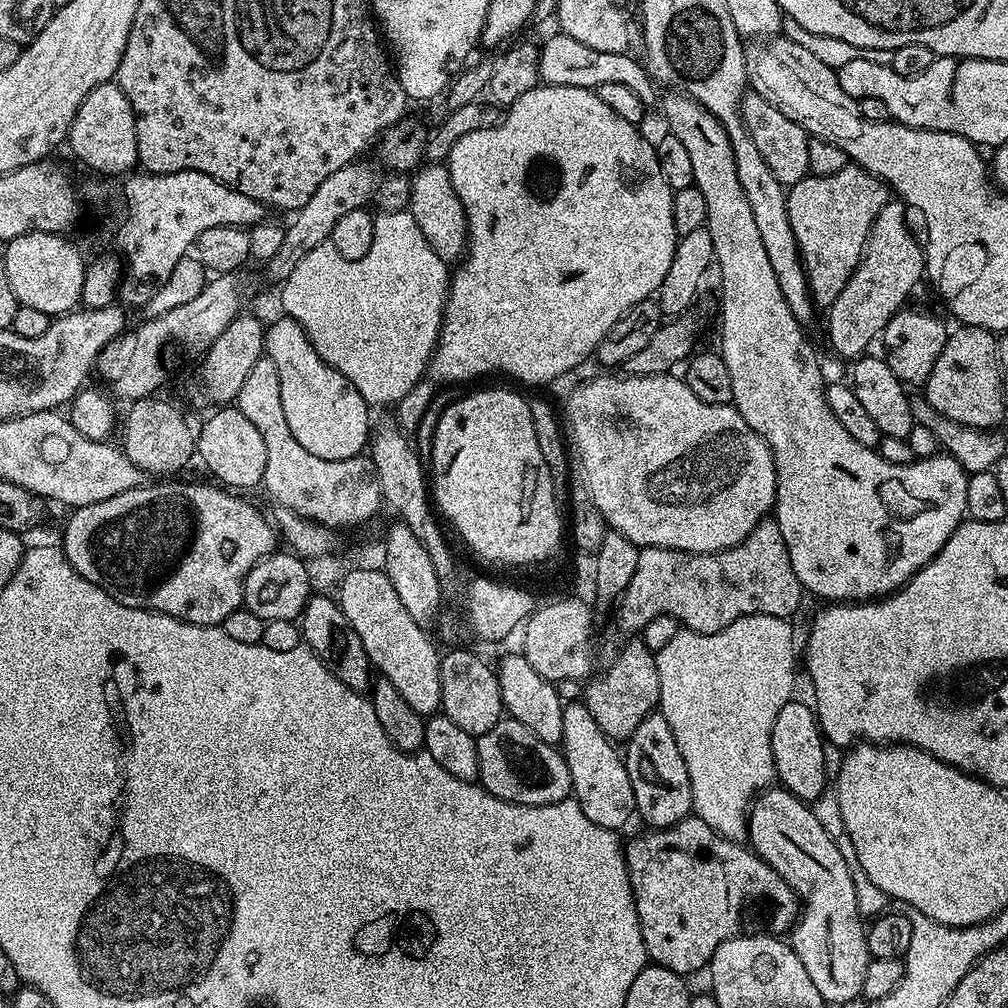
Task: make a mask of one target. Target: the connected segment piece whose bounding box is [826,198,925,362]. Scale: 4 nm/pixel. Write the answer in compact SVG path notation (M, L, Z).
M896 198L889 199L882 210L878 210L866 238L860 265L850 282L842 286L842 294L827 305L828 344L845 362L860 359L875 340L877 343L892 315L905 307L904 299L925 275L924 249L921 241L908 233L907 218L903 203Z

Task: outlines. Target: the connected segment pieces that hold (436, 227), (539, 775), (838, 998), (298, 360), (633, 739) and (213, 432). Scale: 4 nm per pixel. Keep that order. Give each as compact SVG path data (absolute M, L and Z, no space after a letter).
M425 163L411 173L410 179L410 202L406 210L412 215L414 222L418 222L422 238L430 242L430 250L434 250L434 254L438 254L444 264L455 265L468 247L468 219L454 190L454 182L450 182L447 163Z
M505 718L476 742L479 783L485 792L494 794L511 804L529 804L537 808L543 804L557 804L569 799L572 791L570 770L563 755L553 745L542 742L522 722Z
M773 786L752 801L746 840L751 851L765 860L802 901L800 918L792 925L790 943L818 994L832 1006L857 999L870 959L868 934L856 905L850 870L846 870L842 853L834 846L834 838L822 830L805 801L782 786Z
M285 315L279 319L267 325L264 350L278 370L278 382L282 382L282 410L286 413L290 434L294 434L310 454L318 454L318 458L345 460L361 455L370 444L370 405L334 366L322 362L298 322Z
M659 711L638 722L638 730L626 741L625 748L628 749L623 749L622 755L630 786L634 786L635 815L641 816L649 829L669 828L693 815L690 774L686 774L686 762L682 762L682 750L674 742L670 722Z
M220 406L216 413L198 428L196 452L198 460L208 467L208 472L225 489L244 490L240 488L259 489L264 482L266 470L266 442L262 442L262 434L258 434L254 422L246 418L235 406Z

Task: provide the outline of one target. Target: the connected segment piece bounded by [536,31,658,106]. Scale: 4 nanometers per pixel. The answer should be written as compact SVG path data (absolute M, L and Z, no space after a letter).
M557 31L555 35L550 37L545 44L539 45L540 57L536 60L536 69L543 83L554 86L578 86L594 90L598 86L602 86L602 82L619 82L621 86L634 90L634 94L638 94L638 98L645 106L652 106L655 100L657 103L657 85L637 57L635 60L628 52L606 54L606 50L594 50L583 42L570 38L565 32Z

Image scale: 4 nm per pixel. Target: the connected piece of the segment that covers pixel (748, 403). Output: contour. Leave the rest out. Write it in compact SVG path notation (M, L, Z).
M668 90L663 93L664 120L668 123L667 131L682 147L687 150L692 169L694 170L694 187L702 190L702 198L706 202L706 225L710 234L710 242L714 242L715 271L720 271L720 345L718 351L724 357L726 370L730 370L730 382L732 383L732 404L742 414L746 426L763 436L768 443L768 449L772 451L774 466L776 467L776 503L774 505L774 519L778 530L782 530L782 542L786 542L786 550L790 554L790 566L794 566L794 574L798 574L798 582L805 593L813 592L821 596L824 602L867 602L879 600L883 597L893 595L898 589L904 587L907 582L922 566L926 566L946 546L950 534L954 534L956 527L965 519L968 507L966 506L966 482L969 473L947 454L937 454L923 458L913 459L911 464L895 464L886 462L886 458L880 456L879 451L874 448L862 446L842 427L842 422L834 418L830 406L826 402L826 379L824 372L820 369L820 360L812 349L810 341L804 337L805 330L802 324L796 320L791 313L790 306L786 306L786 298L782 298L782 286L778 286L778 278L774 274L774 268L770 266L770 258L766 255L766 246L762 246L762 234L758 234L758 226L754 223L754 213L750 211L750 202L746 202L746 194L742 190L742 182L738 182L738 166L736 155L732 150L732 143L724 128L718 122L706 106L702 106L694 98L684 95L683 92Z

